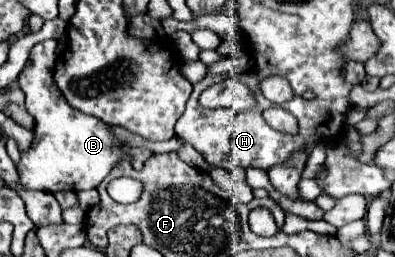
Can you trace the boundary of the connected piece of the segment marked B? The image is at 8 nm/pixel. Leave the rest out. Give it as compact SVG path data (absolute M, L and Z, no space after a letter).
M44 40L36 44L30 52L32 66L24 68L18 76L18 84L24 90L25 107L34 110L36 128L34 128L34 142L28 152L22 154L18 162L20 184L28 190L46 190L46 192L60 192L60 190L90 190L96 188L108 172L118 166L124 158L132 160L134 170L140 170L144 162L154 154L146 148L132 148L124 140L116 138L108 124L96 116L88 116L64 100L56 84L52 82L52 68L56 64L56 40Z

